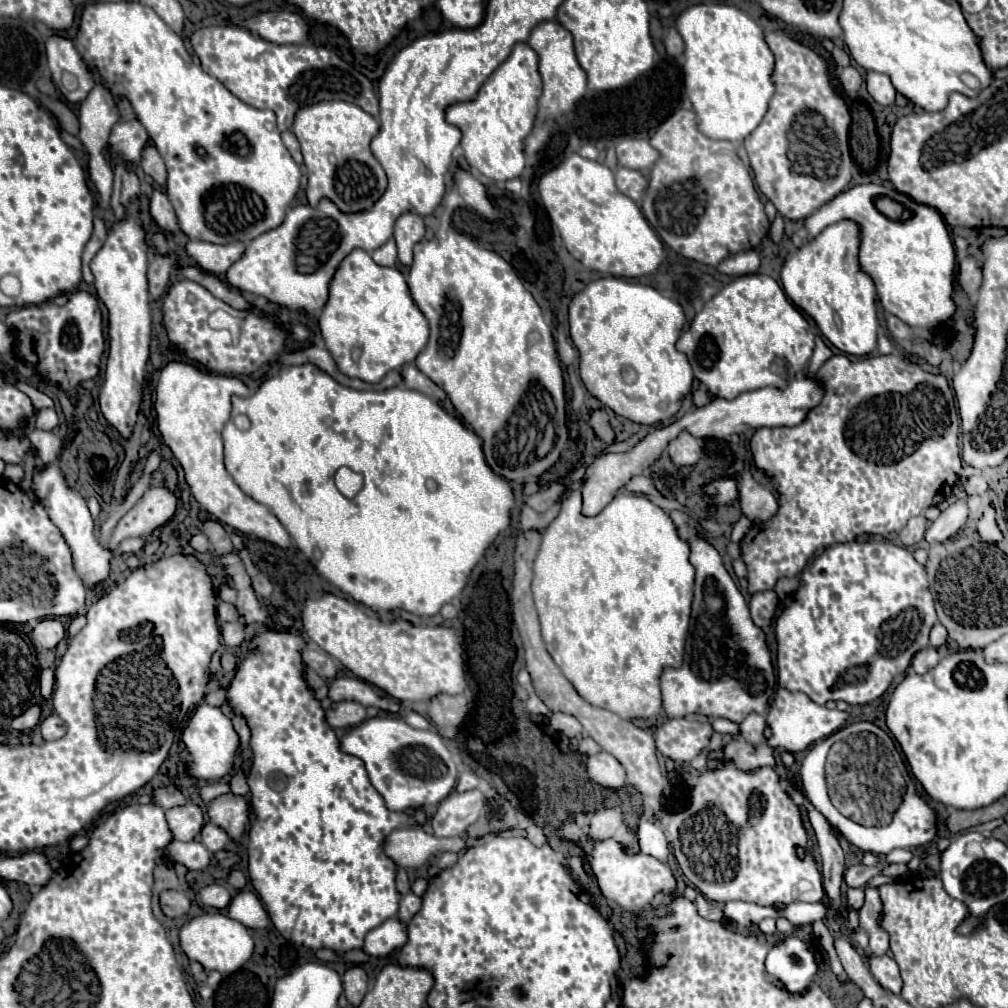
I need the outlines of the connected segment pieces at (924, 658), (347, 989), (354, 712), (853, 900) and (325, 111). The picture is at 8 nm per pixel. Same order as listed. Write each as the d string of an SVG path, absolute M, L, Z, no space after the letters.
M925 648L919 654L915 654L911 668L915 674L925 674L925 672L933 670L937 666L937 662L939 662L939 652L935 648Z
M353 966L353 968L345 970L345 974L343 974L343 994L345 994L345 998L353 1006L359 1006L365 992L367 992L367 974L365 974L365 970L359 968L359 966Z
M339 702L325 710L325 720L331 728L349 728L367 720L367 712L359 702Z
M855 888L855 890L849 890L847 892L847 902L853 910L859 910L865 902L865 890L863 888Z
M341 100L305 106L295 116L293 132L307 166L307 200L311 206L321 198L329 198L341 212L355 214L369 210L387 190L385 170L369 148L371 138L379 132L379 122L359 106Z

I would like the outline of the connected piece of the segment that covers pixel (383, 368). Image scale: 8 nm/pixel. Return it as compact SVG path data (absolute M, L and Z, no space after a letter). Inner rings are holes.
M359 248L343 258L329 282L329 300L321 312L319 330L337 368L365 382L379 382L389 370L413 362L429 338L427 318L409 296L403 274L375 264Z

